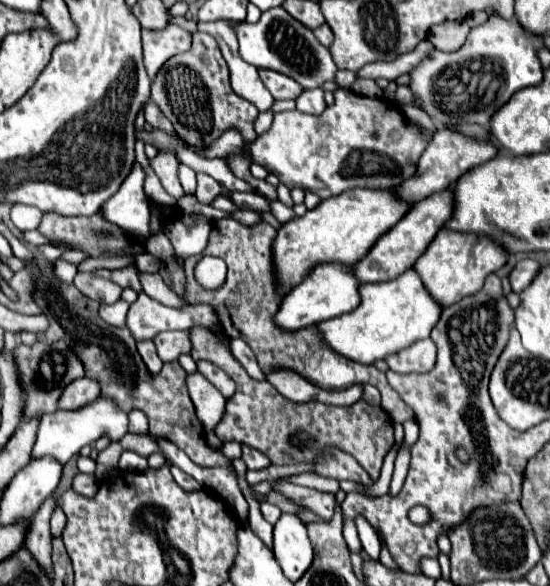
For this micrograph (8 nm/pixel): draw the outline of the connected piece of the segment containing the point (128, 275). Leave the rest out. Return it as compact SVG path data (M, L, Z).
M128 265L124 269L114 269L114 271L108 271L108 269L96 269L94 271L98 277L104 277L104 279L110 279L114 283L118 283L120 287L136 287L136 293L142 291L142 283L138 279L138 269L136 265Z

